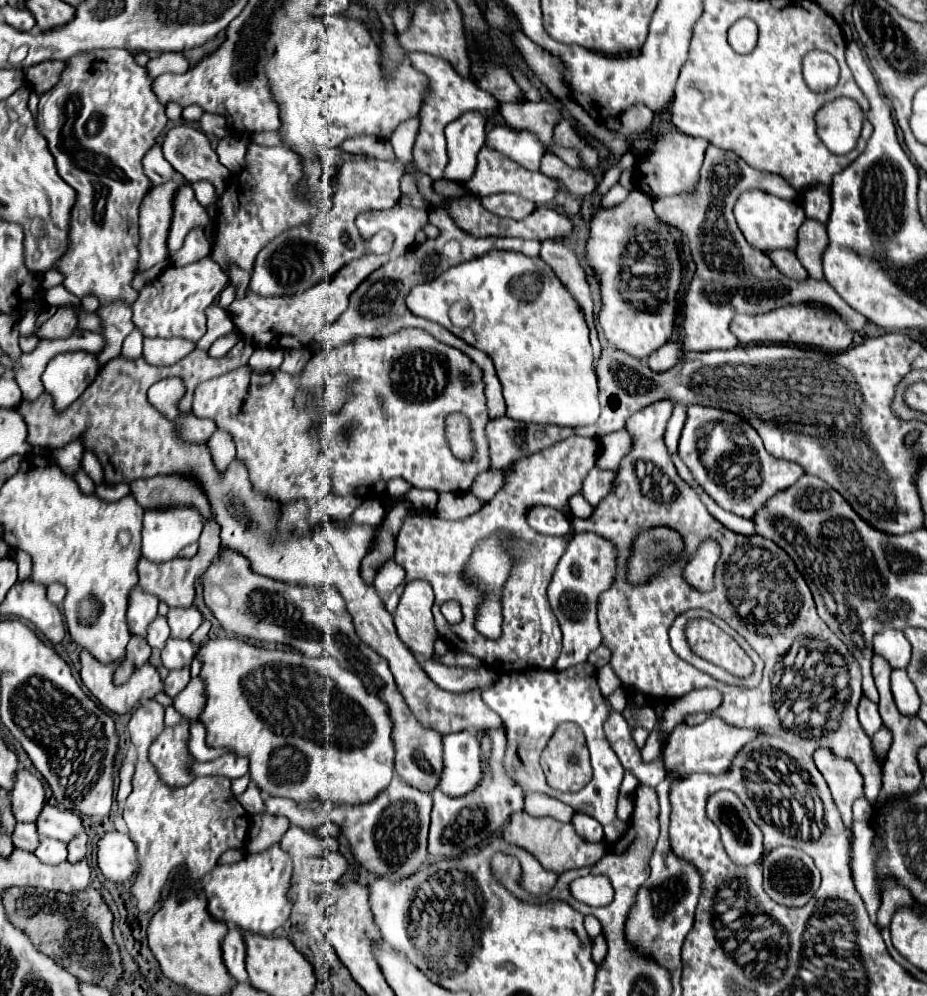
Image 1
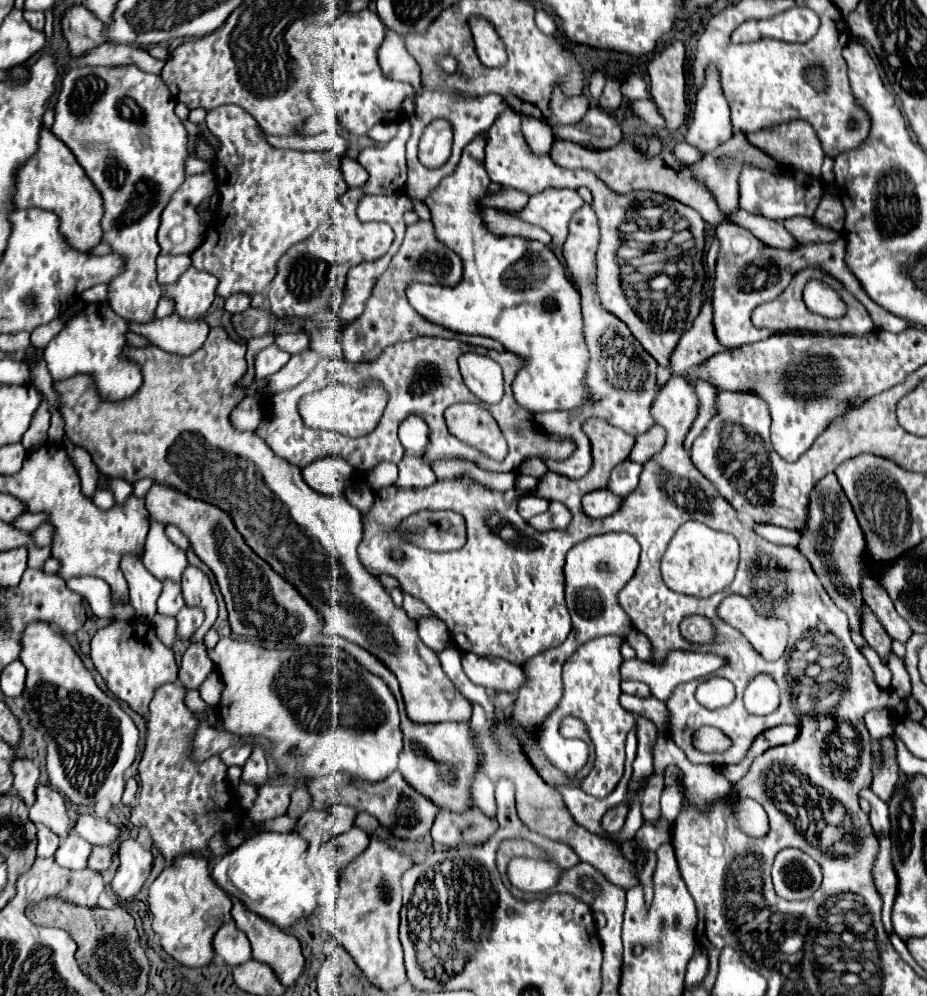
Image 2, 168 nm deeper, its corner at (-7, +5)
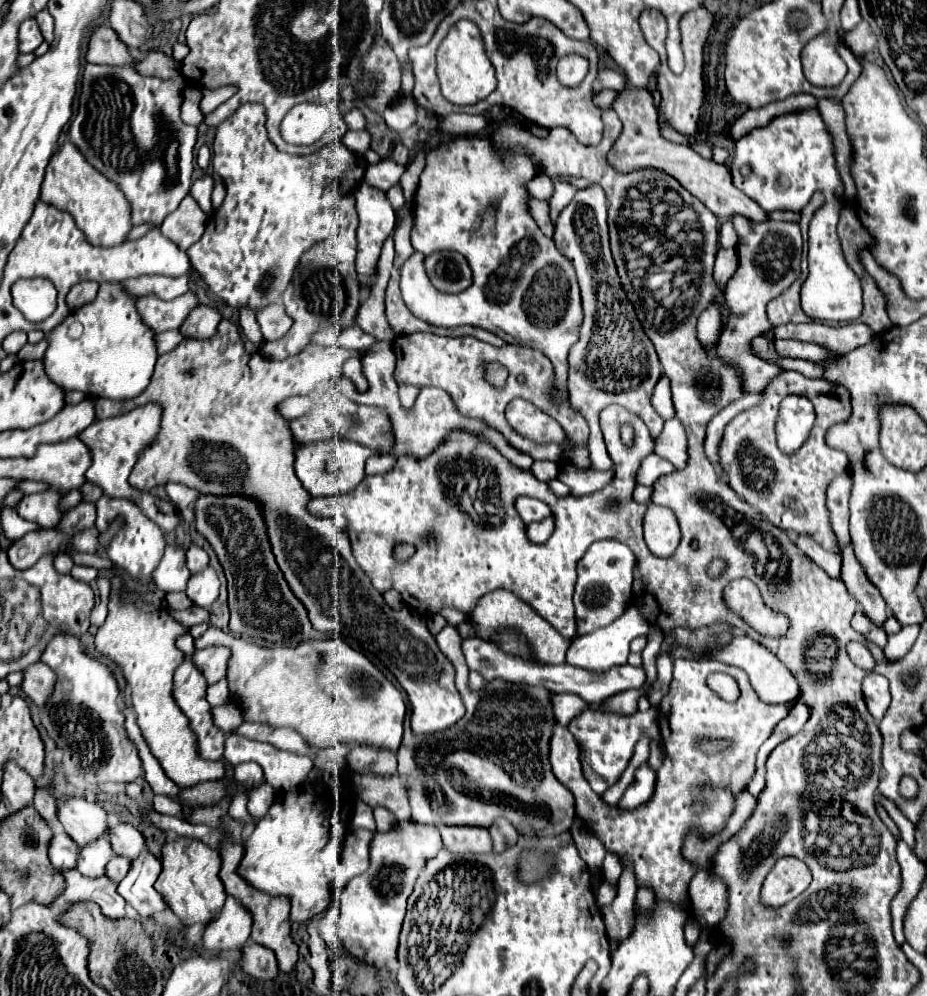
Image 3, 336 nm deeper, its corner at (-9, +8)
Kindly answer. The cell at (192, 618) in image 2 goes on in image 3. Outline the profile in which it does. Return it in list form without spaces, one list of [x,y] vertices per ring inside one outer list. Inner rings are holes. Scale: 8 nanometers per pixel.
[[[207,567],[203,573],[189,579],[187,597],[197,607],[211,607],[219,595],[219,579],[213,567]]]

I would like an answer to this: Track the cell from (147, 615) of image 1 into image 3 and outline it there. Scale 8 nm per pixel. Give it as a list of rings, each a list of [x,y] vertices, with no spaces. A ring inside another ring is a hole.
[[[103,495],[97,501],[97,529],[105,531],[107,525],[117,517],[123,515],[125,517],[125,527],[113,537],[109,549],[107,549],[107,557],[121,569],[127,573],[127,577],[139,585],[149,585],[153,581],[153,571],[157,569],[161,557],[163,557],[163,549],[165,549],[165,537],[163,531],[149,519],[143,515],[143,511],[127,501],[127,499],[117,499],[117,497],[107,497]]]

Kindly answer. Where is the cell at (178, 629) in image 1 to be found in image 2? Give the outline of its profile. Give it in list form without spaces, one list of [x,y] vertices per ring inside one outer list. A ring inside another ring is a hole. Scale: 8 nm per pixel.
[[[189,564],[183,570],[181,586],[183,586],[183,598],[187,604],[201,604],[205,608],[205,622],[189,640],[189,642],[201,642],[205,632],[217,620],[217,600],[215,600],[215,594],[211,590],[211,582],[201,568]]]

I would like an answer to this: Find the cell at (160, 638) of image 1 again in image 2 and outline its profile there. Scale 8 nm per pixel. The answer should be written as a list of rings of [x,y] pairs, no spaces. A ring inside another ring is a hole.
[[[163,580],[163,592],[157,600],[157,612],[165,616],[175,616],[181,610],[183,594],[181,594],[181,584],[173,580]]]

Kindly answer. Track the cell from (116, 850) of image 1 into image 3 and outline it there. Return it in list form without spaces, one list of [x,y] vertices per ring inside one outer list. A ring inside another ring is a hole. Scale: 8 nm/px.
[[[143,851],[139,857],[135,857],[135,861],[131,861],[129,873],[117,885],[117,893],[141,915],[141,921],[145,925],[153,923],[151,915],[155,911],[167,907],[163,897],[153,889],[159,873],[161,861],[153,853]]]

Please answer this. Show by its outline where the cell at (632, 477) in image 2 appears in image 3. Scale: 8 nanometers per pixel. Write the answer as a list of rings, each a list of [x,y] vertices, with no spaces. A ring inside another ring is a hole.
[[[649,455],[641,461],[641,465],[637,469],[637,485],[651,487],[659,475],[665,475],[671,471],[675,471],[675,467],[669,461],[659,459],[657,455]]]

